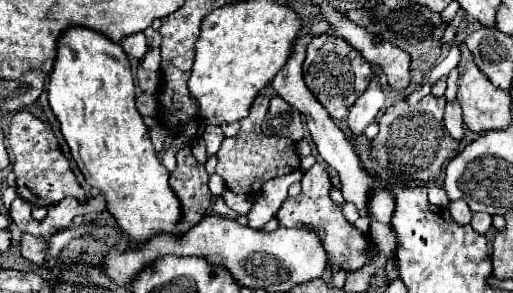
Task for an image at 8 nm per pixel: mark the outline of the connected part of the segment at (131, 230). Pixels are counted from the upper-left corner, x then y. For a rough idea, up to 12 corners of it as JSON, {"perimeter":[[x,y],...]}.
{"perimeter":[[71,26],[49,106],[89,186],[141,244],[179,200],[119,42]]}

